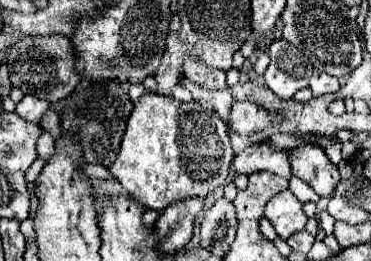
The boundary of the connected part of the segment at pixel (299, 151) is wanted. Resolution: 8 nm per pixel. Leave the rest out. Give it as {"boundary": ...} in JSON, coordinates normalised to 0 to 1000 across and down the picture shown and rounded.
{"boundary":[[[822,552],[779,582],[790,674],[827,697],[860,751],[892,751],[919,674],[908,636],[876,598],[865,559]]]}

